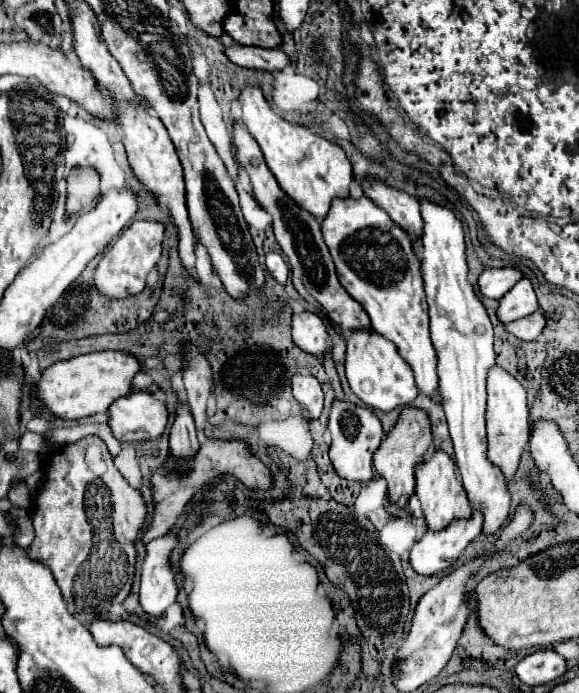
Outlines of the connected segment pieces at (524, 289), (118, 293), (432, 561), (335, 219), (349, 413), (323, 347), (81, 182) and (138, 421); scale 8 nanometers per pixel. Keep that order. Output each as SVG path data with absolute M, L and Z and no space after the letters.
M523 278L521 282L517 282L517 286L513 286L513 290L509 290L509 294L505 294L501 298L497 316L503 324L509 324L509 322L525 318L537 310L539 310L539 302L537 302L533 284L529 278Z
M135 220L125 232L113 242L109 252L97 266L95 286L109 298L125 298L139 294L145 288L147 274L157 266L163 254L163 240L167 234L167 226L159 220Z
M473 510L471 518L453 520L443 530L429 530L411 550L411 566L419 574L439 574L453 566L465 546L481 534L483 516Z
M343 198L331 202L331 210L321 222L321 234L329 246L341 286L365 308L373 330L397 344L399 354L411 364L421 392L441 402L437 394L437 354L429 338L421 268L403 228L377 204Z
M333 400L331 414L329 414L329 432L333 436L329 458L335 466L335 472L341 478L353 482L367 482L373 478L373 452L383 440L383 428L379 418L371 408L357 406L347 400Z
M297 312L293 314L293 342L317 356L319 360L323 360L327 354L329 354L329 346L327 346L327 328L325 328L325 322L313 314L313 312Z
M73 170L67 178L67 212L79 212L99 194L99 176L93 170Z
M135 392L113 402L109 416L109 426L119 440L159 440L165 432L167 408L153 394Z

